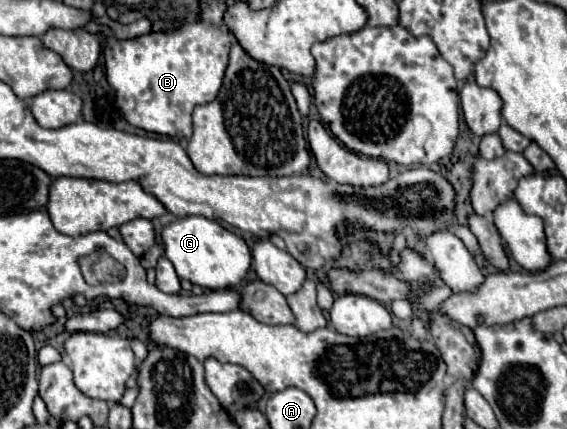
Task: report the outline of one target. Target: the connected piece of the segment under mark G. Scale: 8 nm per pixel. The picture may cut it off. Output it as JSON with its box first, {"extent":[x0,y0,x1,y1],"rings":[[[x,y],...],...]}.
{"extent":[161,216,251,290],"rings":[[[187,216],[167,224],[161,232],[165,256],[177,270],[179,278],[209,290],[237,288],[251,268],[251,250],[243,238],[225,230],[219,222],[205,216]]]}

